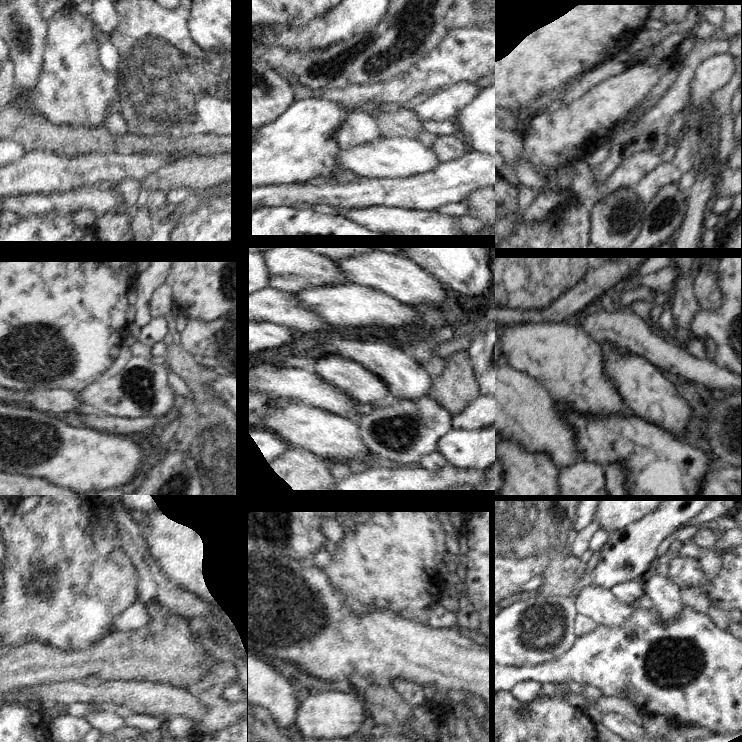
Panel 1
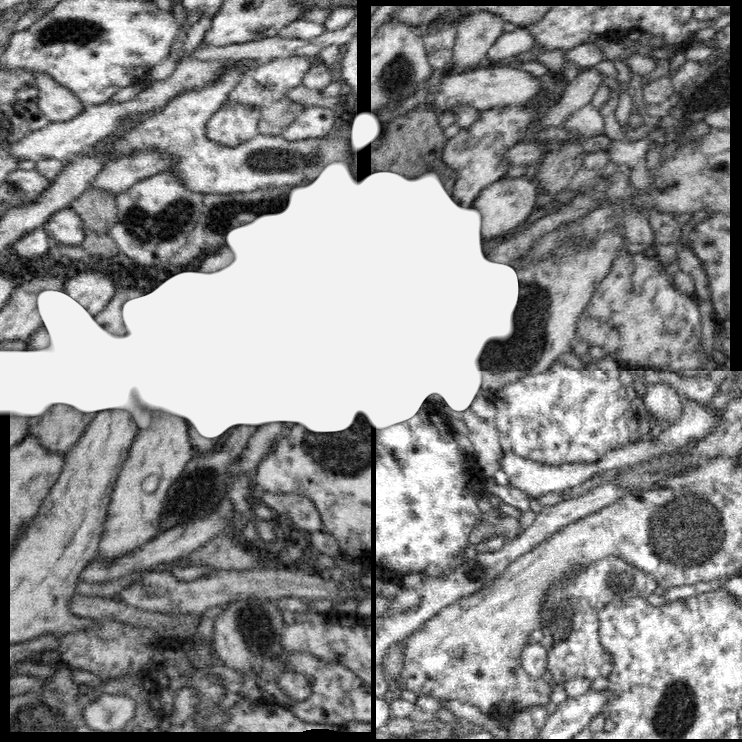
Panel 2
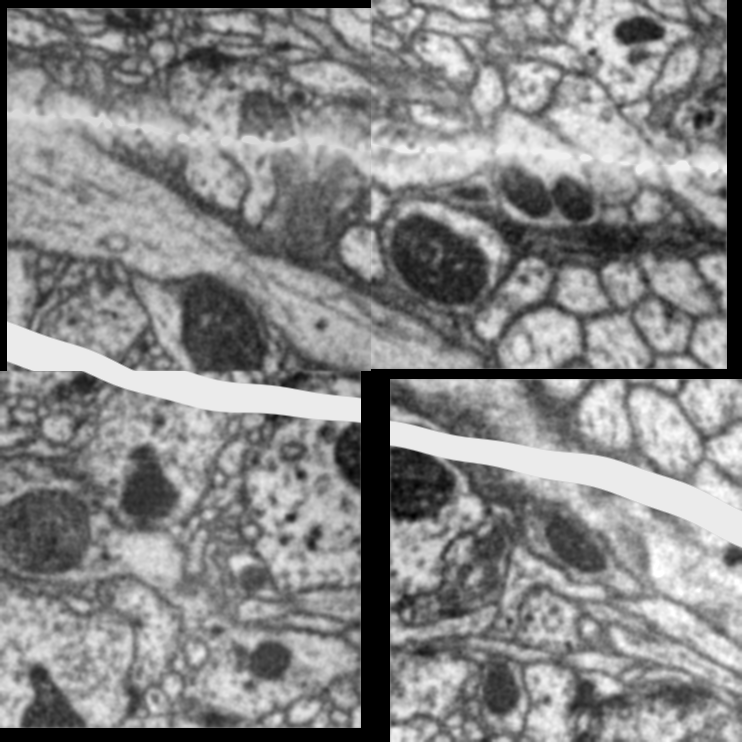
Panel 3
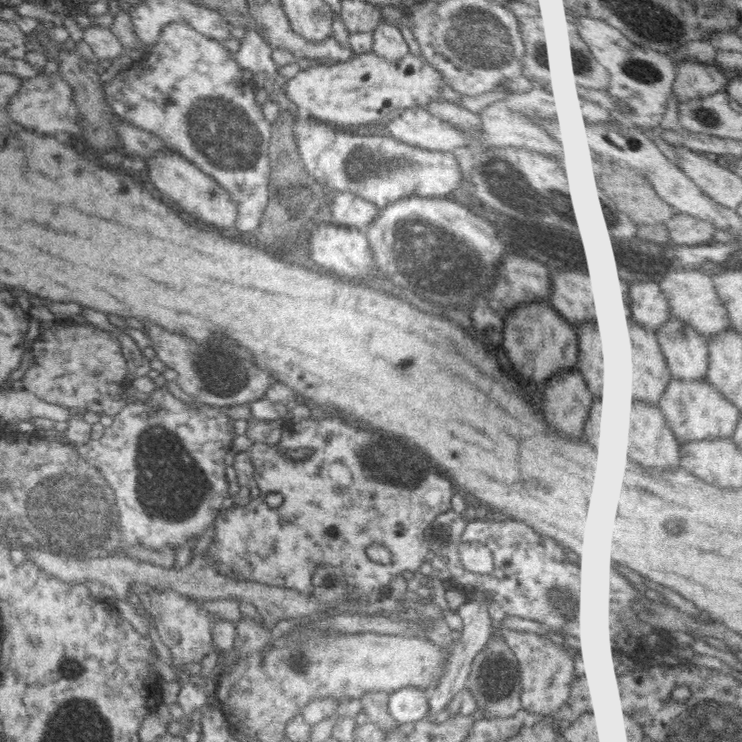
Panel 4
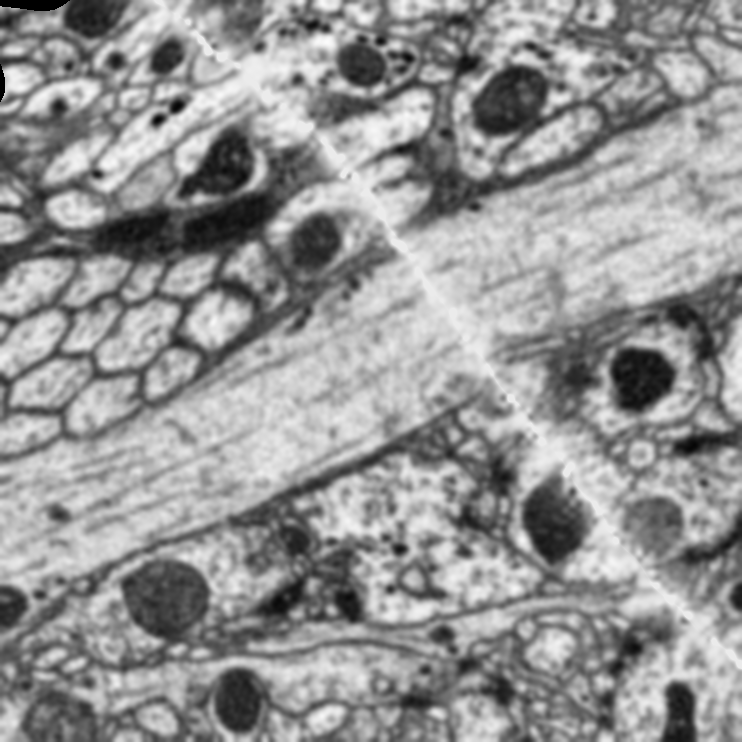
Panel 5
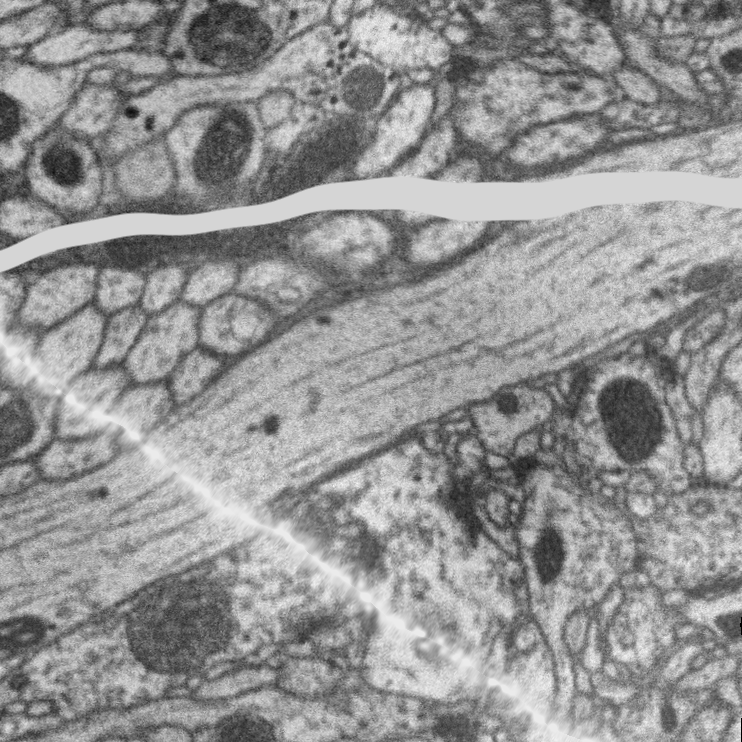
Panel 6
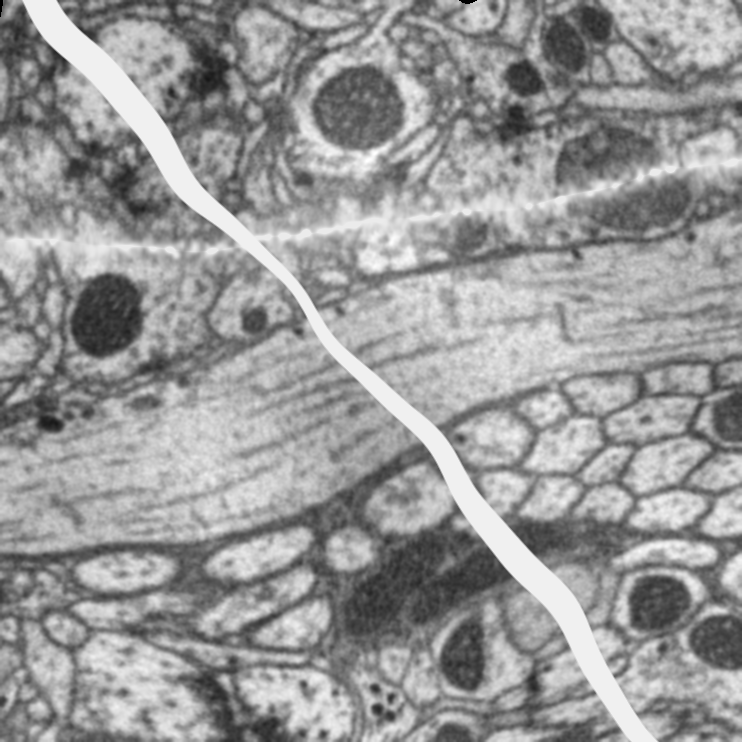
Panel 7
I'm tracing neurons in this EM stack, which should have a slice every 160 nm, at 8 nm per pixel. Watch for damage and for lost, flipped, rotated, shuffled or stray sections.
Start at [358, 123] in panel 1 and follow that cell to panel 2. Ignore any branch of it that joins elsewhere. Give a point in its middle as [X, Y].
[237, 123]

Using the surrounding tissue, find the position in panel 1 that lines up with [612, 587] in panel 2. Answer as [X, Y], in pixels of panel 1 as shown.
[210, 67]

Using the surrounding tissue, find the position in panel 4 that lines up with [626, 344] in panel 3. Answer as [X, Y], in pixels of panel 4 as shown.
[658, 384]

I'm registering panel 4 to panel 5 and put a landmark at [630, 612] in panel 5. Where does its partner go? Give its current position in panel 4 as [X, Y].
[114, 589]

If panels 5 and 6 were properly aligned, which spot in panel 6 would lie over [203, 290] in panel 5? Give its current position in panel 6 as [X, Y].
[199, 316]

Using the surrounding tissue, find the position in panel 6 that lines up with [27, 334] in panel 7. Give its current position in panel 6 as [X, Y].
[698, 408]

